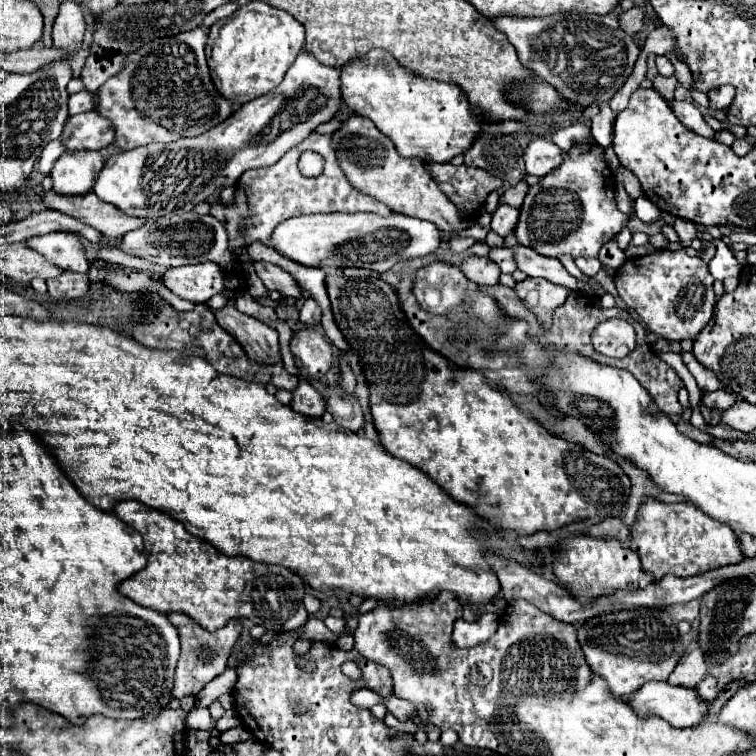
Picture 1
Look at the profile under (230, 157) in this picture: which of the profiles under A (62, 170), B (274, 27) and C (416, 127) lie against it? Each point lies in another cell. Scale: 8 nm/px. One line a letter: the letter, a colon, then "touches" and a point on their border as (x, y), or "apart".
A: touches (98, 175)
B: touches (280, 81)
C: touches (339, 85)

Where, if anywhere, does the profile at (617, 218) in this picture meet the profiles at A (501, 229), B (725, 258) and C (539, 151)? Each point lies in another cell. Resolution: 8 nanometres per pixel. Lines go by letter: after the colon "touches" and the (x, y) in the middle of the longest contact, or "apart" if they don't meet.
A: touches (517, 220)
B: apart
C: touches (556, 167)

